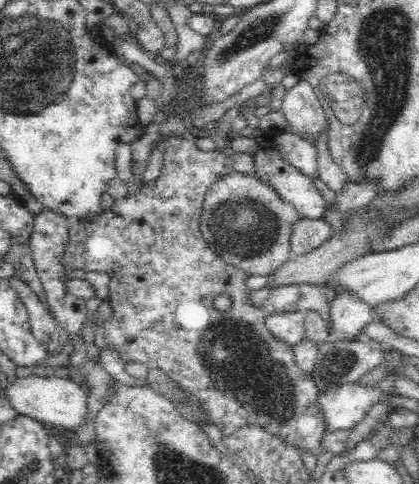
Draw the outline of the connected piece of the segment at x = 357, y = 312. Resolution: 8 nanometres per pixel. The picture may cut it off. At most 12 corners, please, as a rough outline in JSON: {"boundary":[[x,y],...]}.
{"boundary":[[345,288],[330,299],[329,337],[363,338],[374,308]]}

